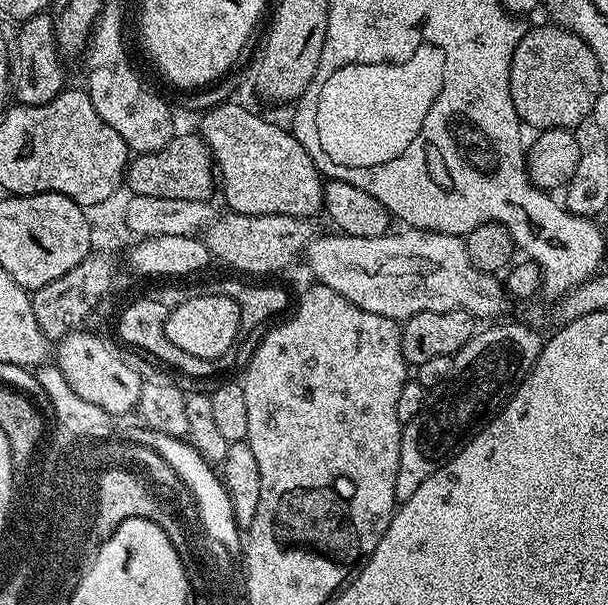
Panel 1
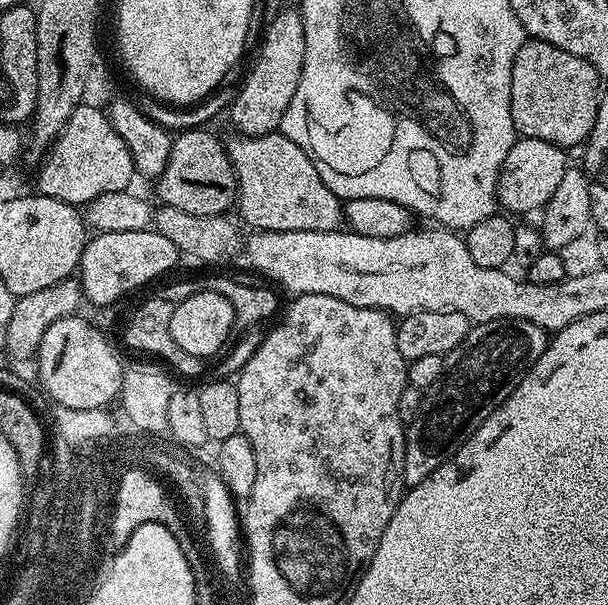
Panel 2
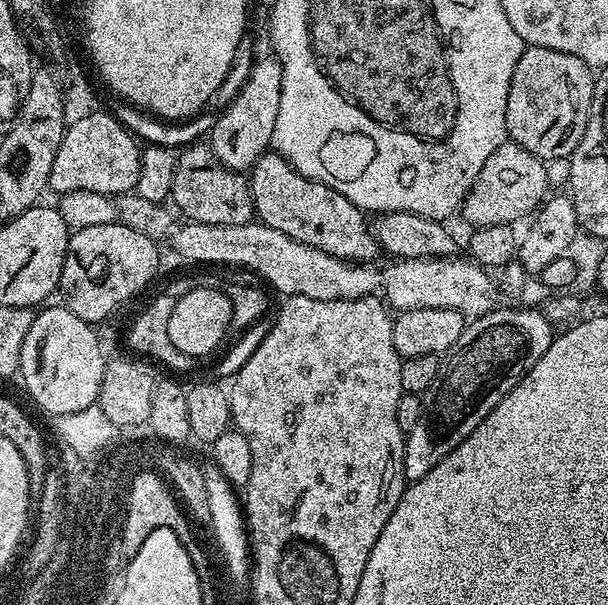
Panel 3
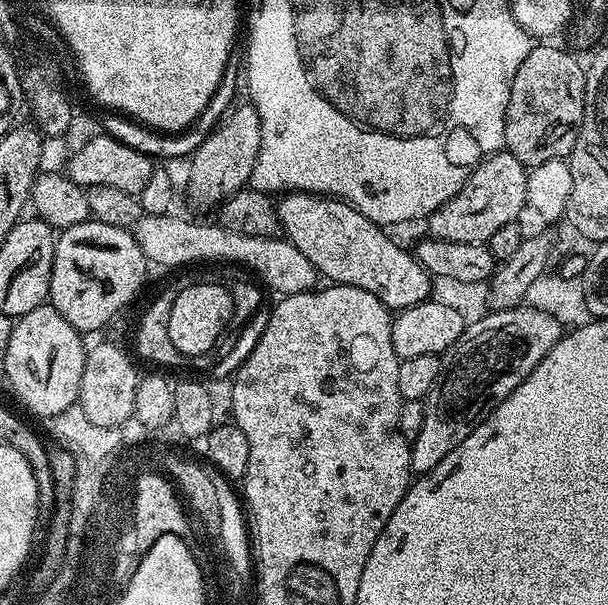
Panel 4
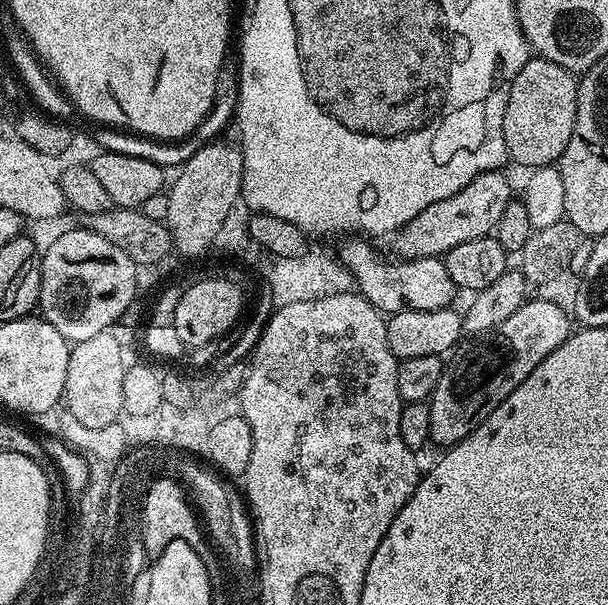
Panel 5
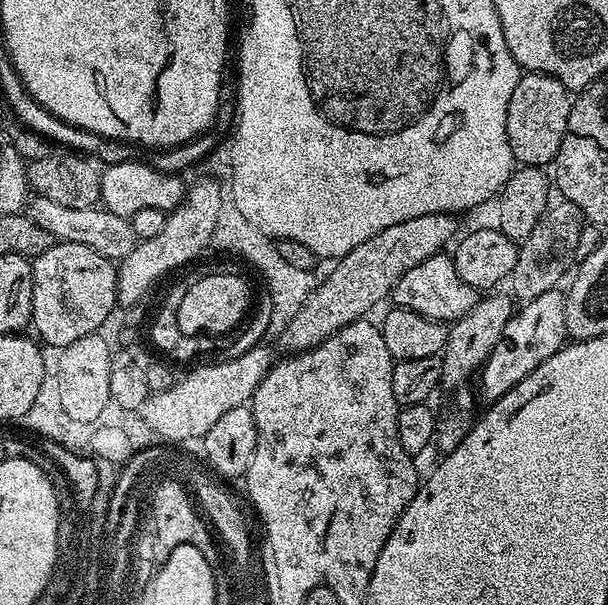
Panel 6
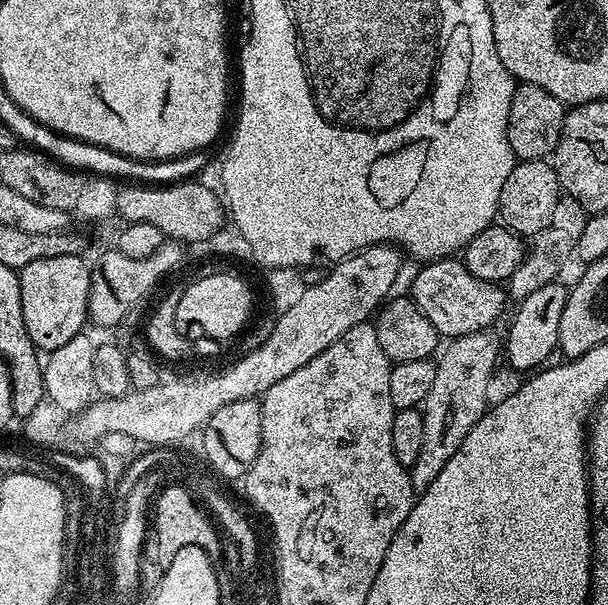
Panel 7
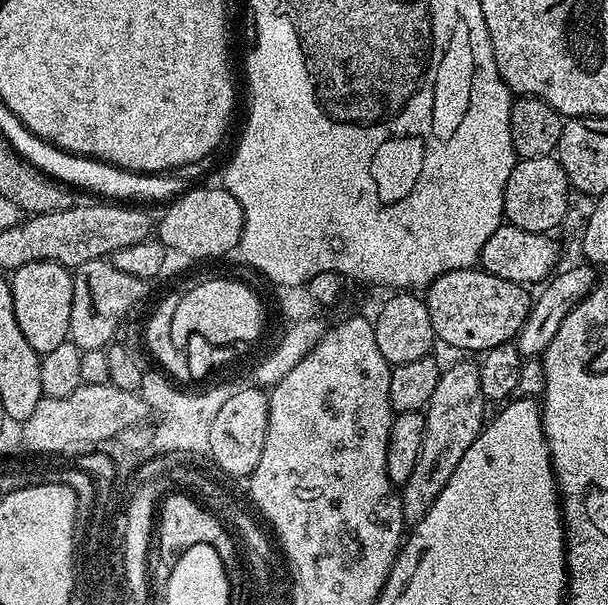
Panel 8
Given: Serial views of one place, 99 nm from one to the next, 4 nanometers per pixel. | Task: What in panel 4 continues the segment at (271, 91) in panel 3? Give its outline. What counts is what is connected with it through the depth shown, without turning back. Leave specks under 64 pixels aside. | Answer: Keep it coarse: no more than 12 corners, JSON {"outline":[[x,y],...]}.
{"outline":[[251,103],[233,107],[190,157],[188,196],[224,203],[262,146]]}

